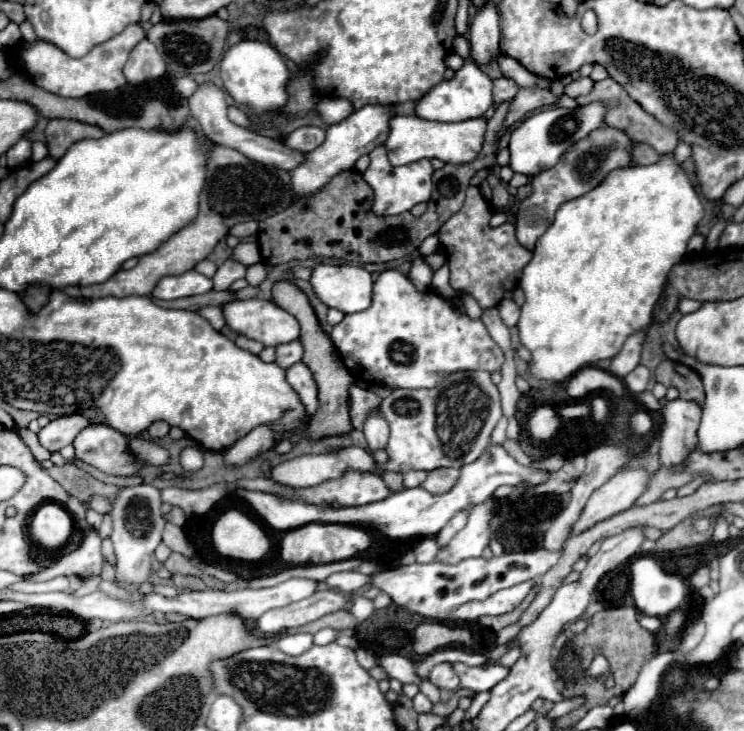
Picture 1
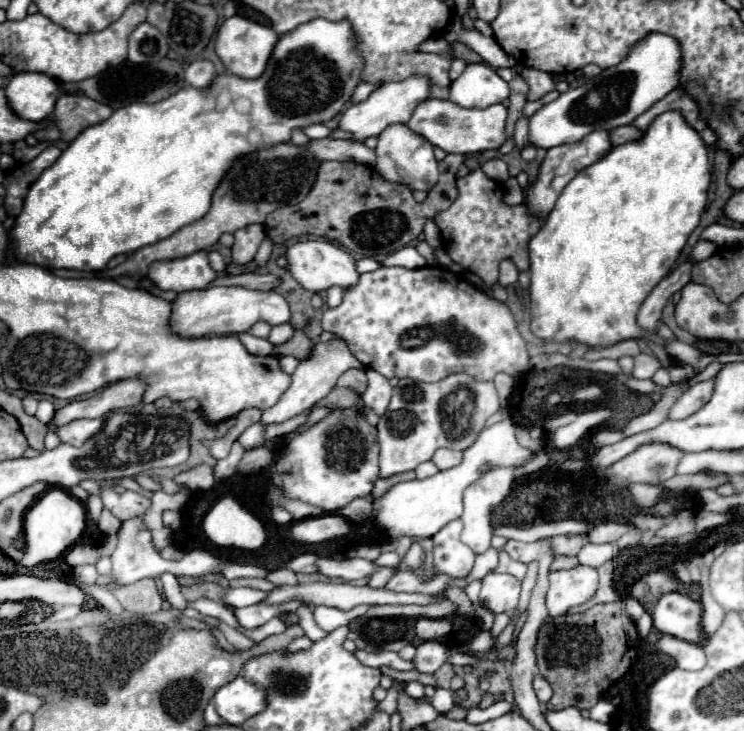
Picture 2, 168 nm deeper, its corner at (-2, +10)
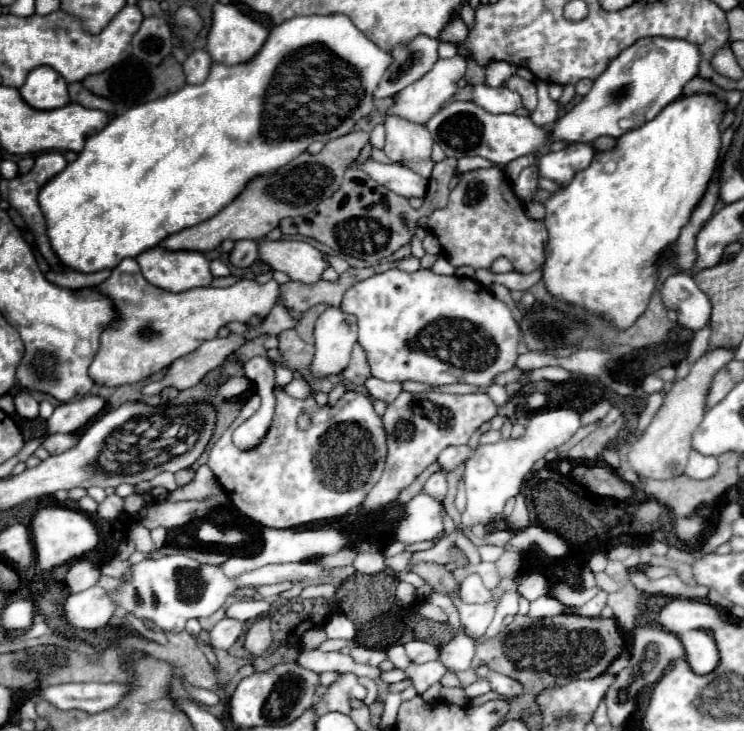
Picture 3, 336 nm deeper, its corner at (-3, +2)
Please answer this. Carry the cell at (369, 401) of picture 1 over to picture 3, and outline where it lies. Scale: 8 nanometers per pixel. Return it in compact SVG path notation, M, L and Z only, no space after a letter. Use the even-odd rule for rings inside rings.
M354 345L352 349L352 359L350 359L350 365L344 369L344 379L348 383L354 383L354 385L364 385L364 381L370 377L370 367L368 367L368 361L366 361L366 353L362 349L362 345Z

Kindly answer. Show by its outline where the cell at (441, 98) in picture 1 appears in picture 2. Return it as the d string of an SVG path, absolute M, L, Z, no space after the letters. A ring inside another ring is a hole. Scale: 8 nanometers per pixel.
M471 63L449 85L449 101L465 109L485 109L509 97L509 85L497 75L491 65Z

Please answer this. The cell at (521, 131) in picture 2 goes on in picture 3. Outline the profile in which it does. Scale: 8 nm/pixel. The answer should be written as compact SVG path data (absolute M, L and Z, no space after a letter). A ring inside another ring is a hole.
M536 81L536 87L538 87L538 107L532 113L532 121L536 125L554 123L558 119L558 105L548 95L548 83L546 81Z

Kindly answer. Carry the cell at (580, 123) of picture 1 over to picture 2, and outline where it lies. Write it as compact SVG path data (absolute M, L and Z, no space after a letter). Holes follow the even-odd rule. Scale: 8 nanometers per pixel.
M651 33L639 41L629 55L615 67L603 69L601 75L589 79L585 85L561 93L555 101L543 105L529 117L529 145L551 149L565 143L581 141L595 129L615 129L629 125L637 115L647 111L653 103L665 97L679 83L681 53L673 37Z

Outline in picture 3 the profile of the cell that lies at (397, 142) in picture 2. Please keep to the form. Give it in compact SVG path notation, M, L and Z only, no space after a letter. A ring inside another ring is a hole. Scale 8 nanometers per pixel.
M388 115L384 127L386 127L384 153L392 161L404 163L408 169L428 179L434 167L434 161L430 159L434 141L426 125L406 121L396 115Z

